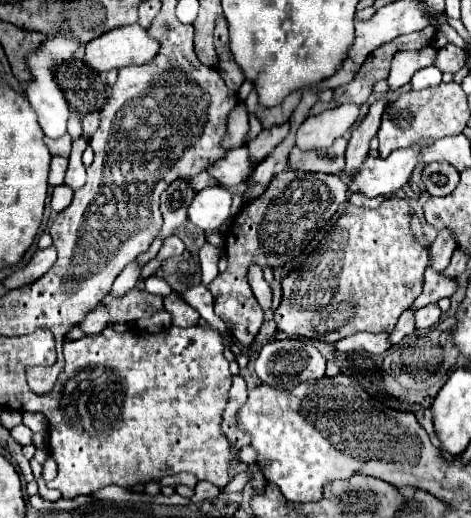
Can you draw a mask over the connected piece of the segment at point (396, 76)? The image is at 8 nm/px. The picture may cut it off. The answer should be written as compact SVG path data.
M432 45L412 49L412 51L398 51L392 59L392 69L390 69L390 75L386 79L390 91L396 91L396 89L408 85L412 75L418 69L434 63L434 57L436 57L436 49Z

